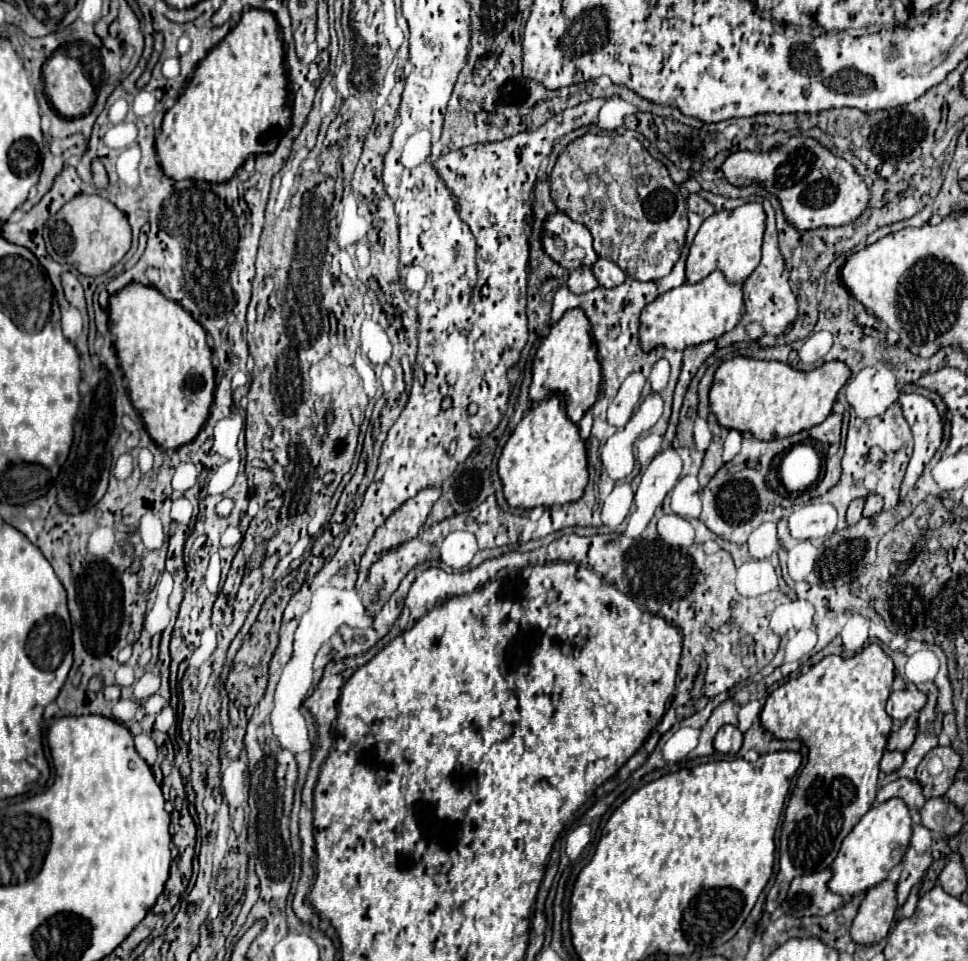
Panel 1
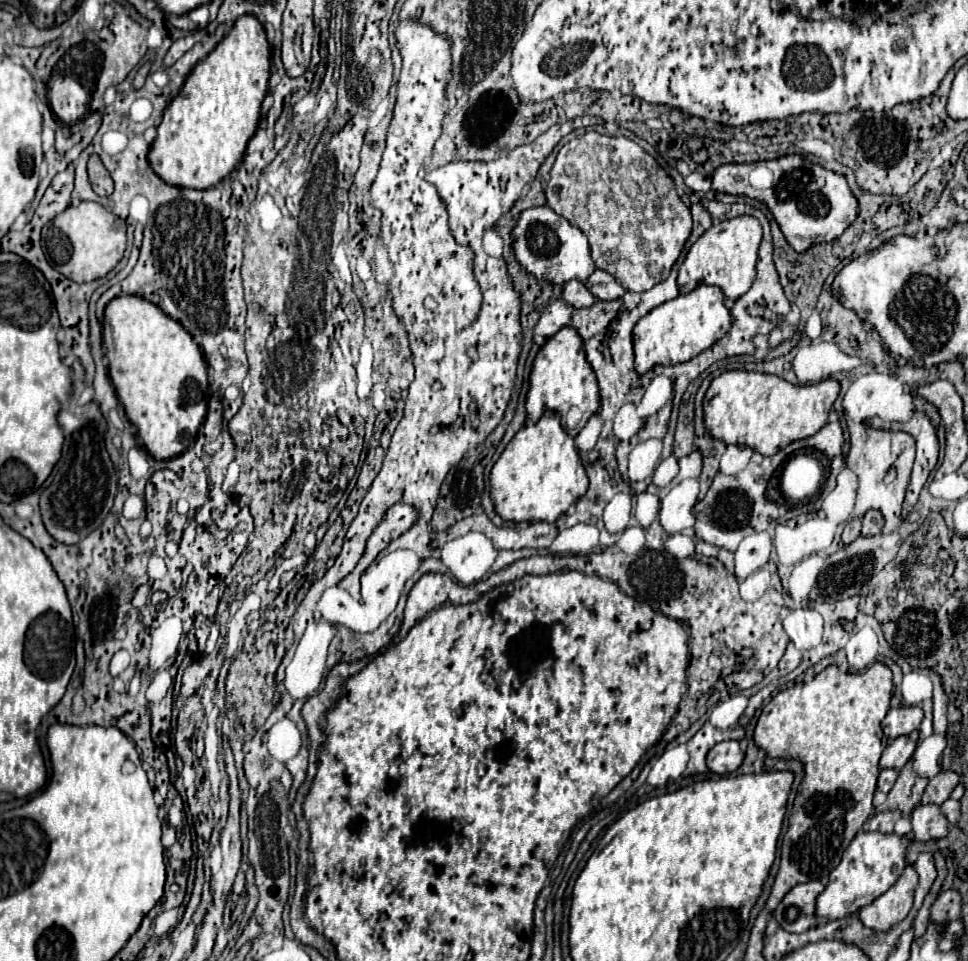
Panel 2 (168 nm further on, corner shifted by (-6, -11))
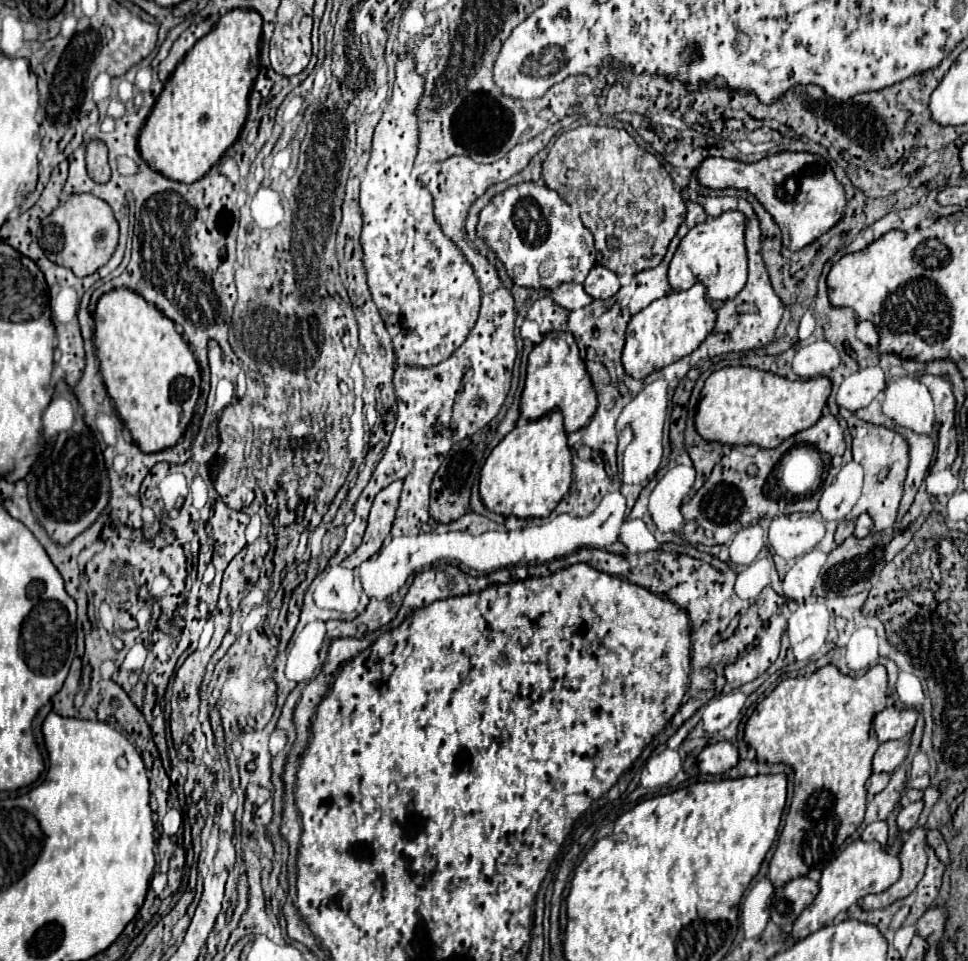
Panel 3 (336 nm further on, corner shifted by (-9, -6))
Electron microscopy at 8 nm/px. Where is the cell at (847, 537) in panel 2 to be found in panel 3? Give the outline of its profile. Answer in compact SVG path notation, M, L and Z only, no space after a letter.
M846 519L846 521L840 521L838 527L836 527L836 535L834 535L834 541L840 545L844 539L848 539L850 535L854 533L854 521L852 519Z

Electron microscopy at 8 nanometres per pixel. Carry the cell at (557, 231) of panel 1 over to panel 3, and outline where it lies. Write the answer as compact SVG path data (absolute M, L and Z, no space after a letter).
M540 181L518 183L492 197L478 215L476 231L520 287L554 291L568 281L584 283L596 263L592 233L574 215L572 207Z

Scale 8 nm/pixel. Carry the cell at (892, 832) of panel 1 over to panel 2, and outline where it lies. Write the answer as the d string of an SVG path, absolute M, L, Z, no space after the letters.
M861 832L853 838L849 848L843 852L839 866L829 874L829 884L817 900L819 918L837 920L845 918L859 908L871 904L877 896L887 892L905 870L905 854L909 848L907 836L899 834L883 834L883 832Z

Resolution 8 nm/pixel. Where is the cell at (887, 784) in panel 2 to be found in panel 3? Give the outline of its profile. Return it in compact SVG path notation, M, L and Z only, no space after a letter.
M872 773L870 779L866 781L866 791L868 791L868 797L874 797L876 793L880 793L886 783L890 781L890 775L888 773Z

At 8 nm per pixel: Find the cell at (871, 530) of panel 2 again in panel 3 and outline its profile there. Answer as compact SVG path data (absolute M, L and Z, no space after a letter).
M860 515L858 519L856 519L856 529L854 529L854 535L858 537L858 539L864 539L870 531L872 531L872 519L870 519L870 515Z

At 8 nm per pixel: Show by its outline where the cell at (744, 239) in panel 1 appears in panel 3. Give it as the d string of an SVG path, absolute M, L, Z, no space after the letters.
M726 211L686 233L670 261L668 283L674 291L686 291L694 283L702 283L706 287L708 301L728 301L746 285L746 261L744 215L740 211Z

